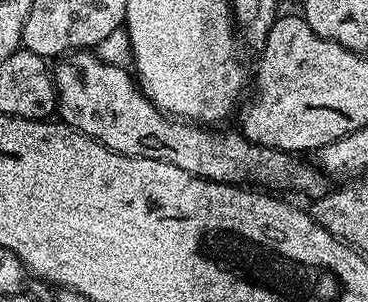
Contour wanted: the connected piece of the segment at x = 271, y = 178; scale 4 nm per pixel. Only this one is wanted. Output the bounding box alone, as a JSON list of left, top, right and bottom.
[53,50,327,196]

